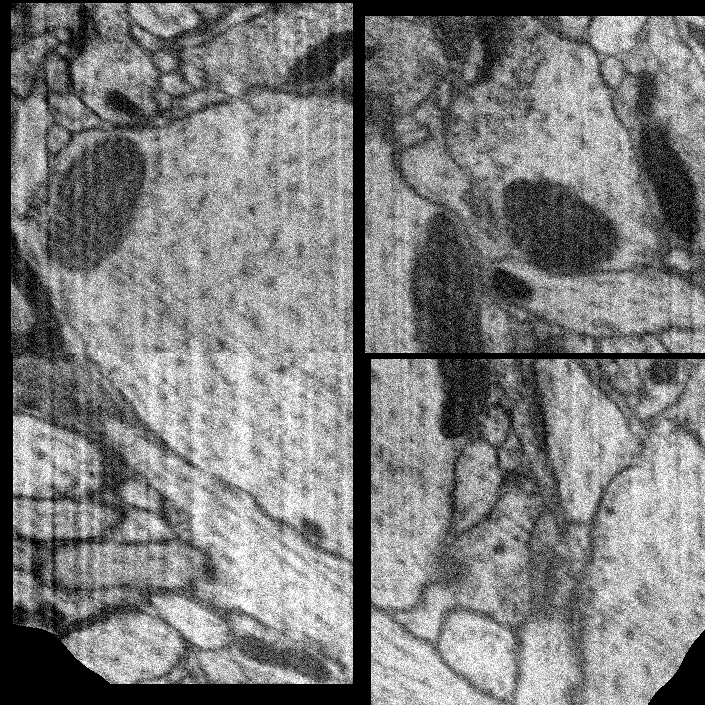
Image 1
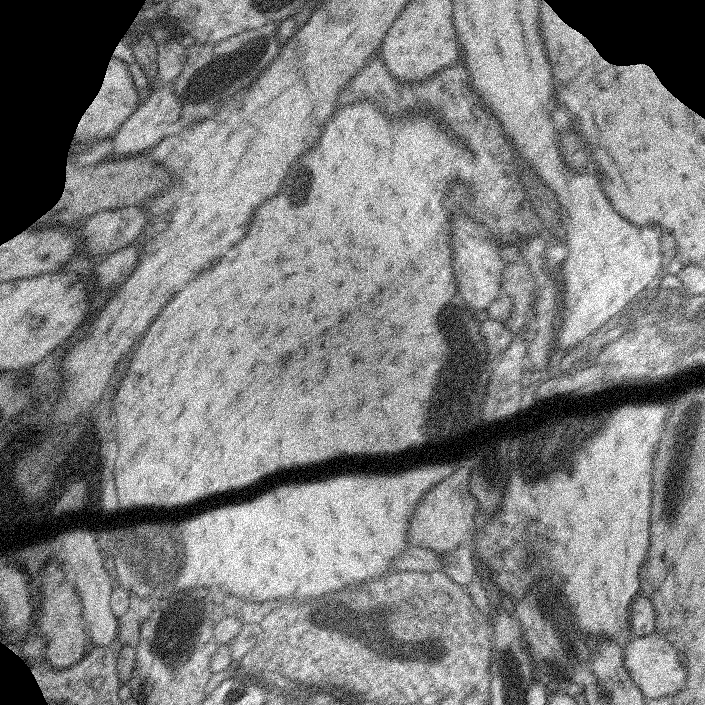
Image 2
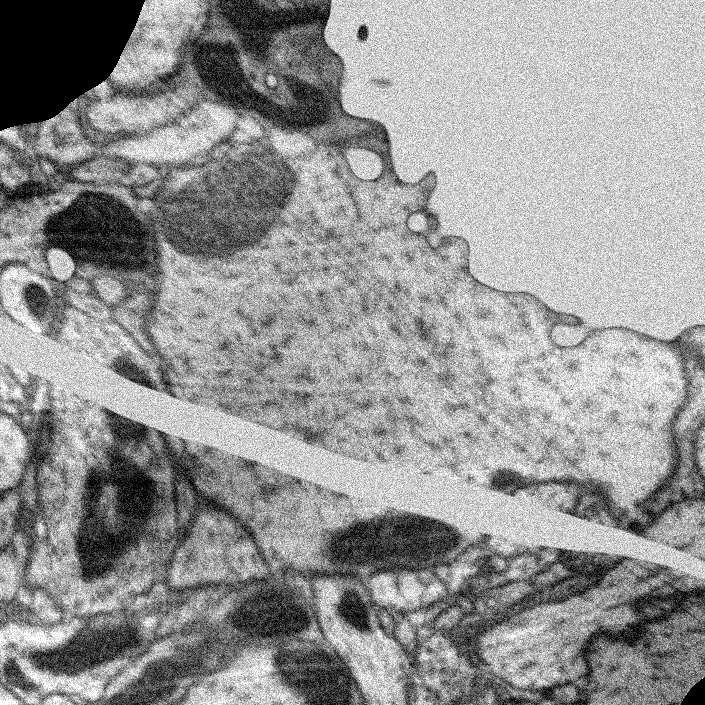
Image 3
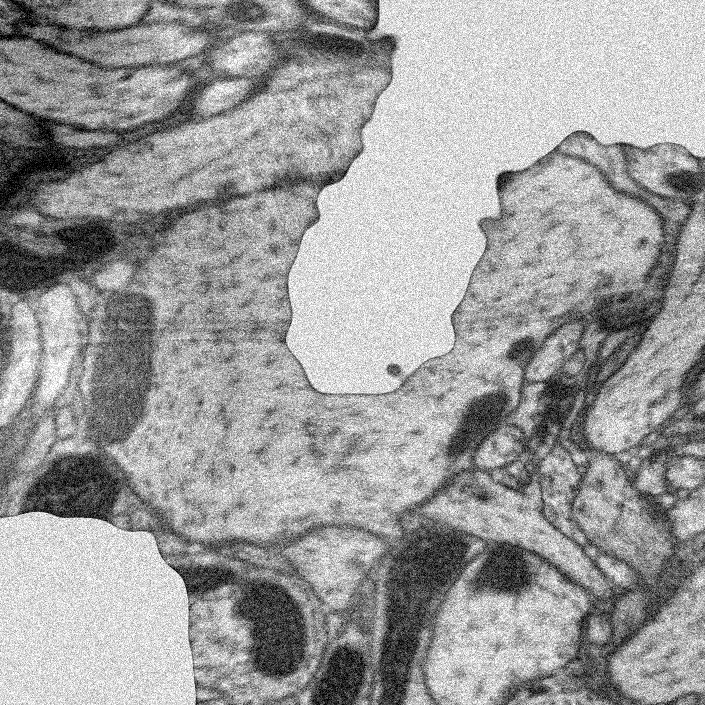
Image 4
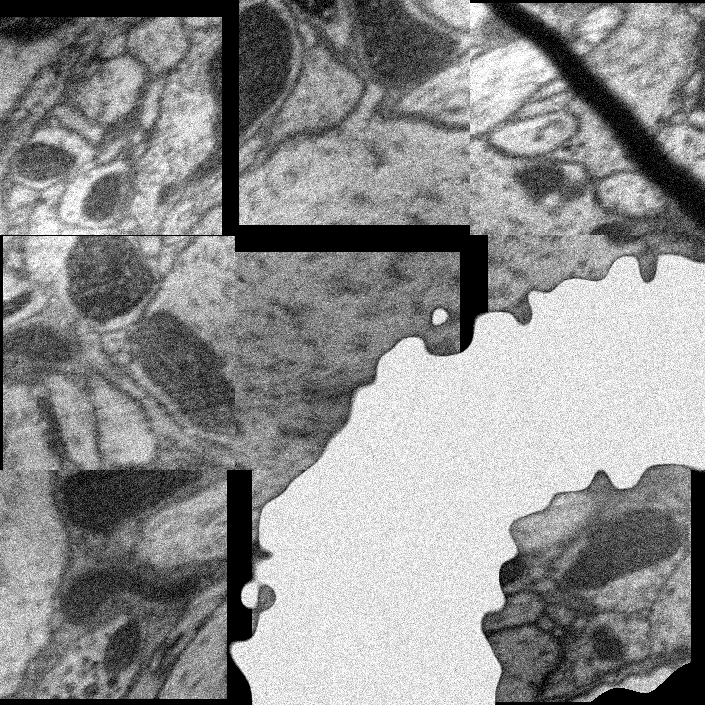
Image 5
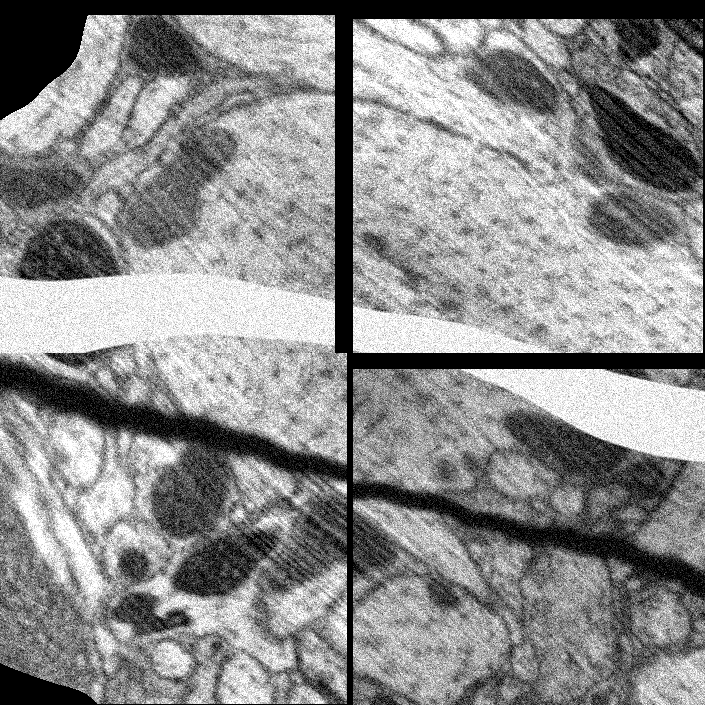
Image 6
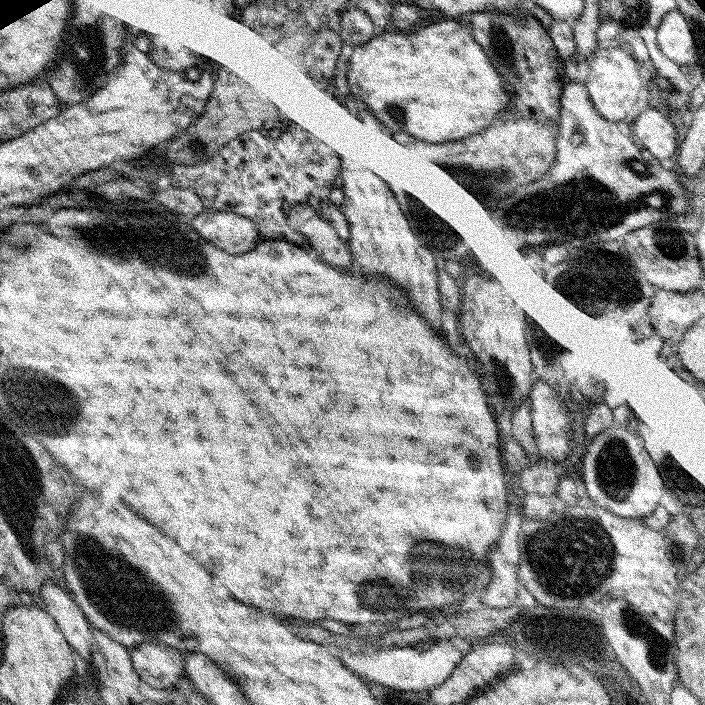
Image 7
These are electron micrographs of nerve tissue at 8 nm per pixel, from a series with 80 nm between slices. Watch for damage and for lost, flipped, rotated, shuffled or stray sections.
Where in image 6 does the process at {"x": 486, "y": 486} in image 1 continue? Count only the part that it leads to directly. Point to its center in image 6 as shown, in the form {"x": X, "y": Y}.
{"x": 521, "y": 478}

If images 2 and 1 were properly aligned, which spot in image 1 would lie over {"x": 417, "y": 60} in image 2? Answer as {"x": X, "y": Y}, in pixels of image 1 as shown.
{"x": 472, "y": 637}

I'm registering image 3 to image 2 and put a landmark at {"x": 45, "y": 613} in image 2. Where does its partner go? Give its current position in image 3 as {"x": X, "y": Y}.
{"x": 129, "y": 88}

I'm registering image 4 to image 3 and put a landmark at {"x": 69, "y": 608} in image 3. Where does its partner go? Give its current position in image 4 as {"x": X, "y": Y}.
{"x": 292, "y": 698}

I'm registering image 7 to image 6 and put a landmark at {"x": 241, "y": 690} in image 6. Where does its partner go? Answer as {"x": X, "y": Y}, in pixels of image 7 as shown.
{"x": 620, "y": 75}

